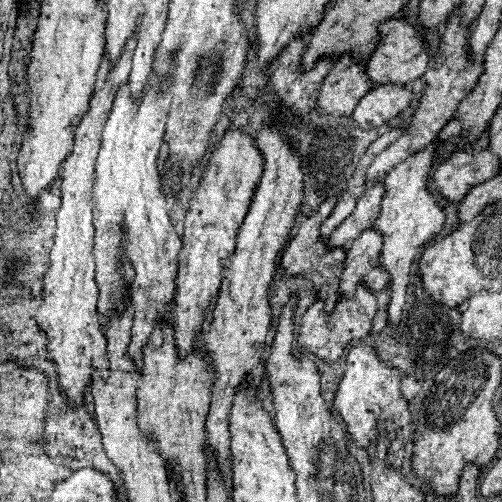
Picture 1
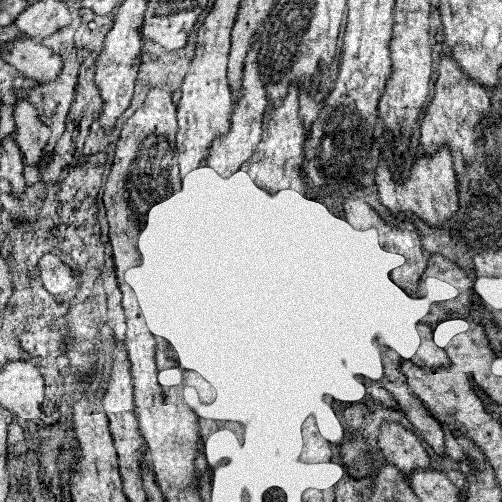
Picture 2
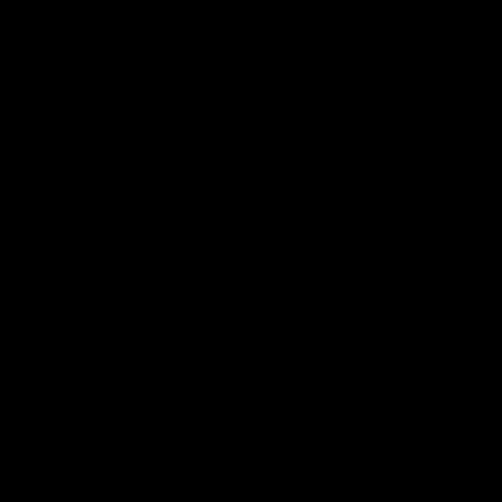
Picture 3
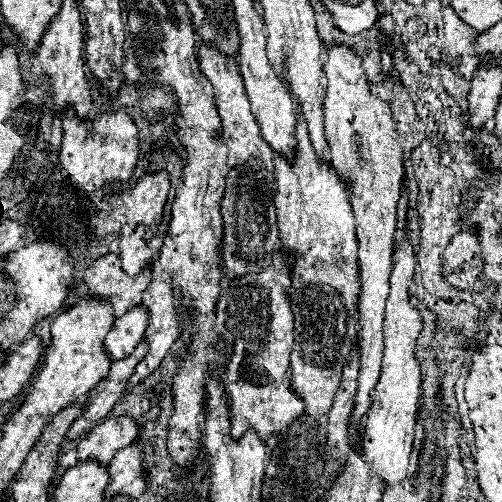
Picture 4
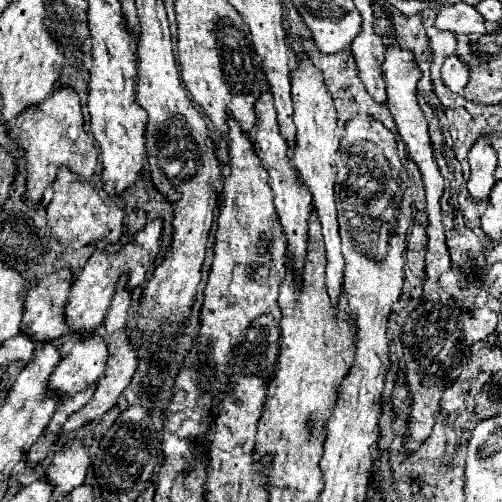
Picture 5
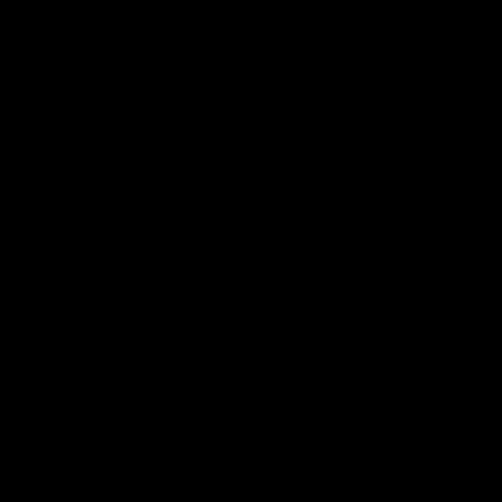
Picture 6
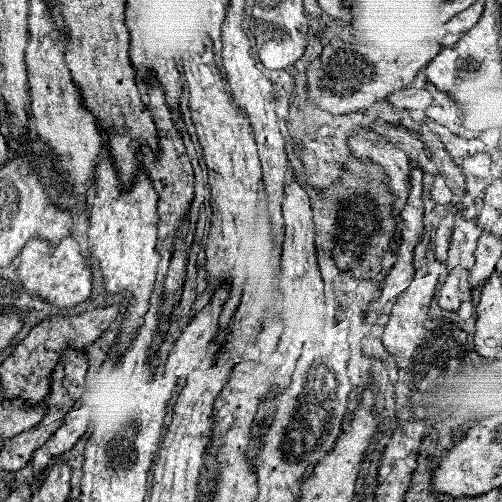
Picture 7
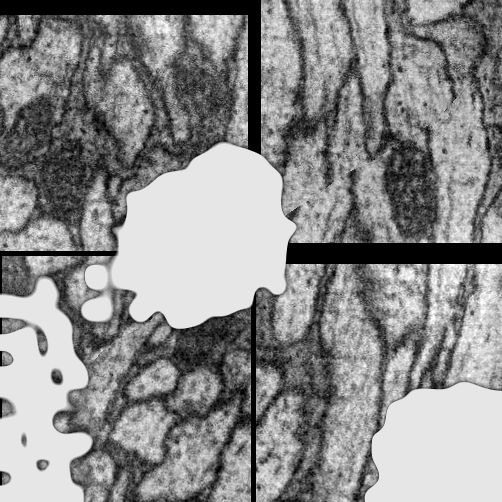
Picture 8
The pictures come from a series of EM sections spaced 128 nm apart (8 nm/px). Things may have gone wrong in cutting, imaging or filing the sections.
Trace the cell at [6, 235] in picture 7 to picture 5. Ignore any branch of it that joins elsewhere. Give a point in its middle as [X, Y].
[51, 137]

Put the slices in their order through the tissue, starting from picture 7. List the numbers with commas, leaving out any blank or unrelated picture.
7, 5, 2, 4, 1, 8

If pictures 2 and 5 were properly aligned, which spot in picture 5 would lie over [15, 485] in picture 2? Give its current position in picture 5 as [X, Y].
[469, 484]

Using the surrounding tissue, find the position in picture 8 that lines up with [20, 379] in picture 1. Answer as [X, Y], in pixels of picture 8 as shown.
[498, 97]

